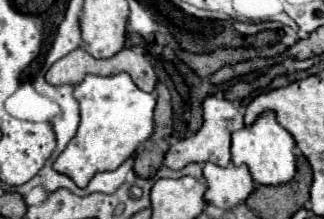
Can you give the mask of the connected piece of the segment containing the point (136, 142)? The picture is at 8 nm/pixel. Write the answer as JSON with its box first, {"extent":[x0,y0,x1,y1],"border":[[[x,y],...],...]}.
{"extent":[54,74,154,186],"border":[[[128,74],[116,76],[86,76],[82,84],[74,86],[74,98],[80,102],[80,126],[66,150],[56,158],[54,170],[66,174],[76,186],[88,186],[96,172],[116,170],[126,162],[136,148],[154,132],[154,96],[142,92]]]}

